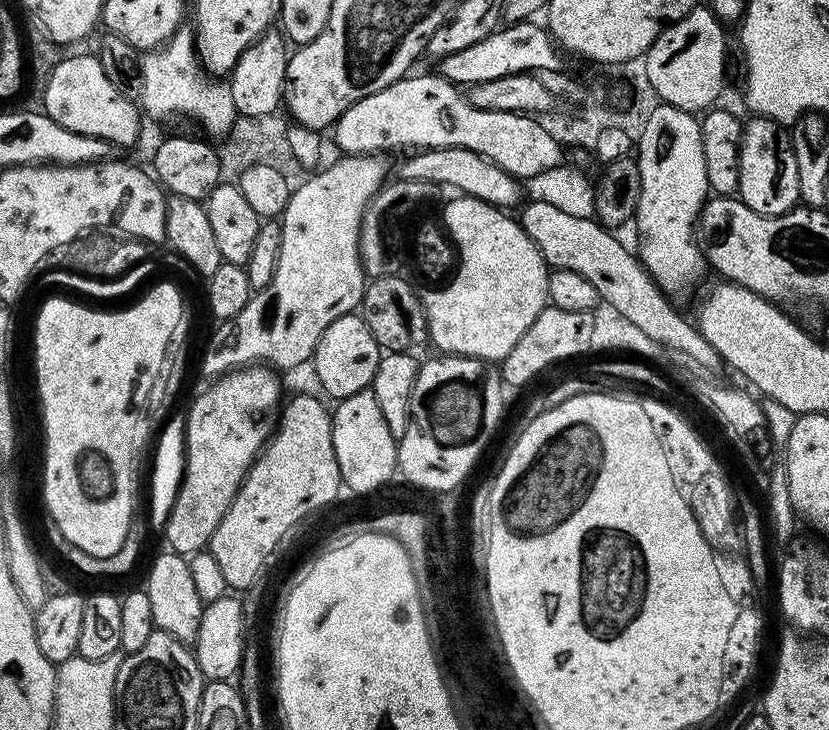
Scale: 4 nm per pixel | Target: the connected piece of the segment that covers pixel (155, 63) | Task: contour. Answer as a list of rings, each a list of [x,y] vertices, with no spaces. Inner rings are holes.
[[[187,26],[177,28],[166,44],[149,51],[143,57],[140,74],[144,85],[139,94],[139,99],[144,100],[143,111],[161,112],[164,116],[181,112],[184,116],[193,116],[208,132],[231,133],[237,123],[235,120],[238,120],[238,113],[234,106],[234,98],[230,94],[230,83],[222,82],[220,80],[223,79],[220,78],[207,80],[204,77],[205,69],[198,59],[194,32],[191,27],[189,28]]]

